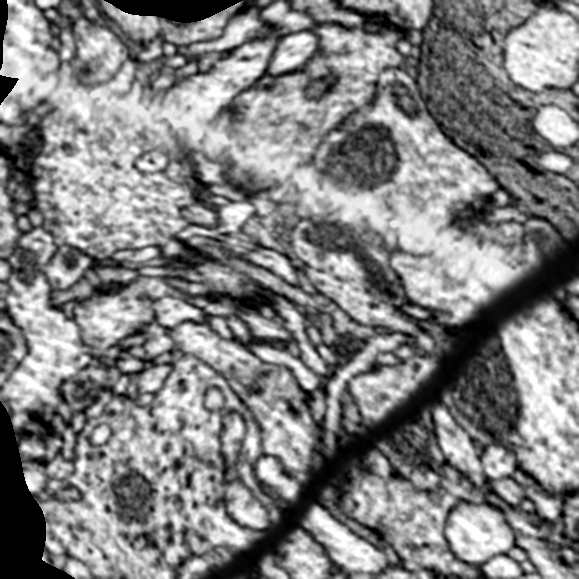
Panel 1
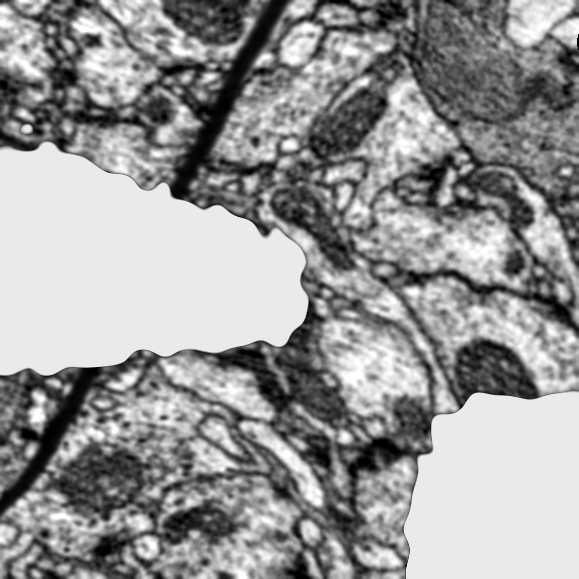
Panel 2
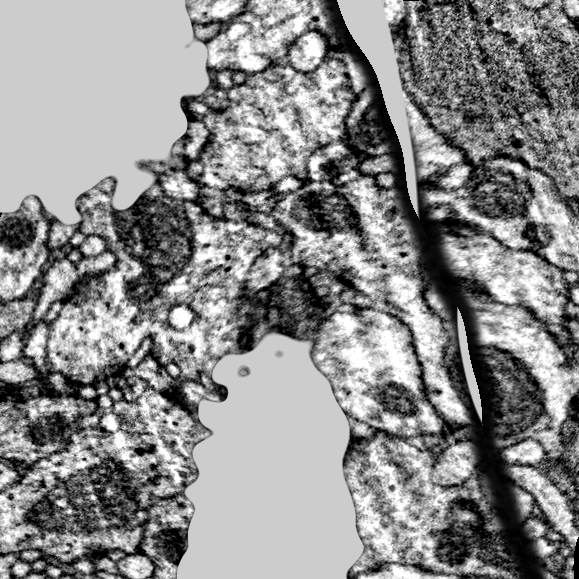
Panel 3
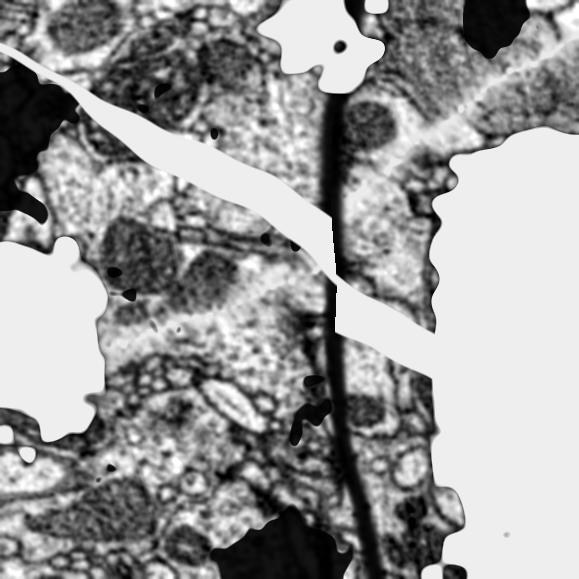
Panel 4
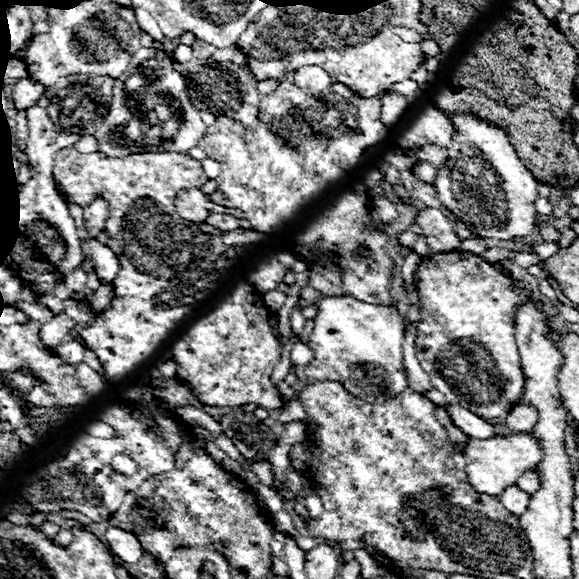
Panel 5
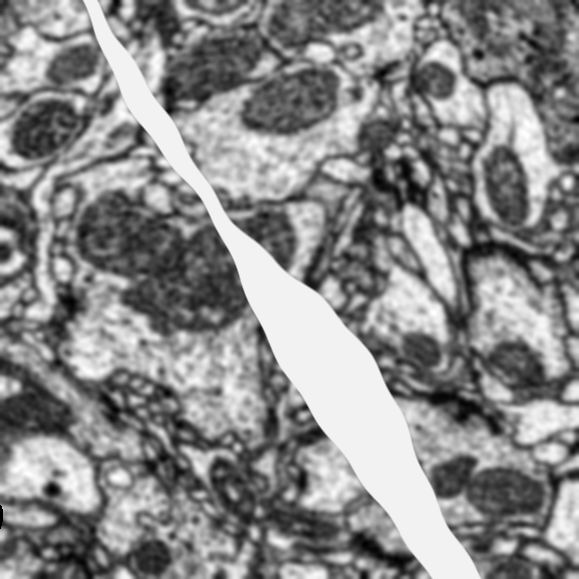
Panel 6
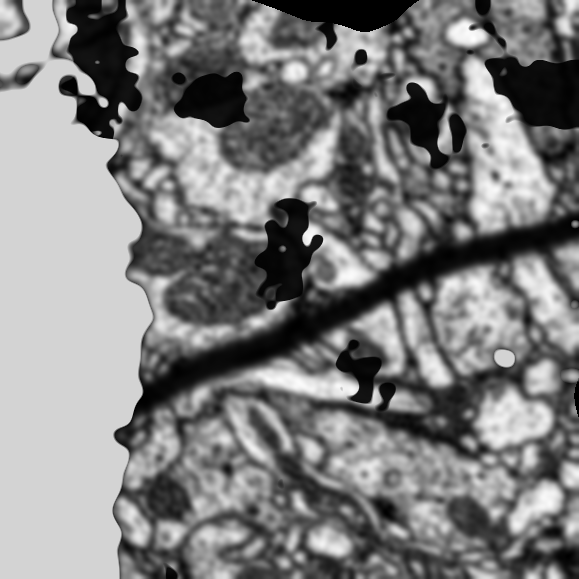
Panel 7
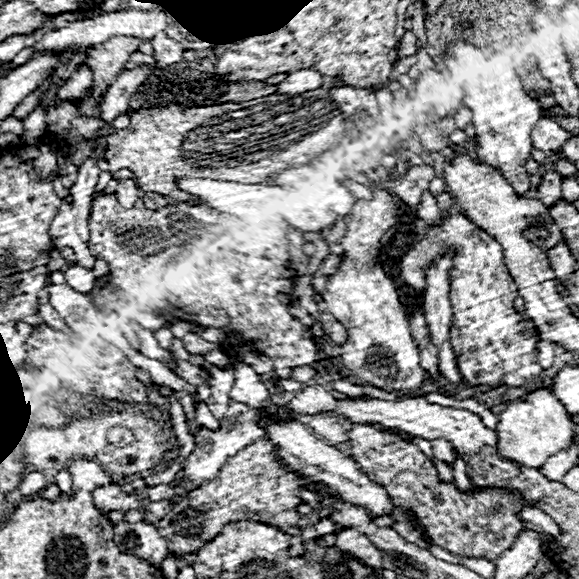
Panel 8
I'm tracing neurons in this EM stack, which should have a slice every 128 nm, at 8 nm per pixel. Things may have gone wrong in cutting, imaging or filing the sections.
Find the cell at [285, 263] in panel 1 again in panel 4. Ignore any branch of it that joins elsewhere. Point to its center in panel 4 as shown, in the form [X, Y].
[308, 300]

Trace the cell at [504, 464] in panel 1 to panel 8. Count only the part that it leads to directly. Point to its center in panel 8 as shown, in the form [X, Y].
[577, 387]

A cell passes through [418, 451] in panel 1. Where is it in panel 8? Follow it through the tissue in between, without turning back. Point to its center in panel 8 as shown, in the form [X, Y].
[379, 346]

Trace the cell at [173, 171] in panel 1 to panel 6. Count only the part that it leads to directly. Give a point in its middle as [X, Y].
[195, 308]

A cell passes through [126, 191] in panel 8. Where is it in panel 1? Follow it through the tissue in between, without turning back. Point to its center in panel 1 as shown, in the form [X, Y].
[203, 216]

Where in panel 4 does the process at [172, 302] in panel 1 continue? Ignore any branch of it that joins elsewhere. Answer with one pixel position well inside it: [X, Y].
[225, 395]

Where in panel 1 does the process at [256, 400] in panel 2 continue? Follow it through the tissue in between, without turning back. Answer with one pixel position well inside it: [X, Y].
[275, 393]

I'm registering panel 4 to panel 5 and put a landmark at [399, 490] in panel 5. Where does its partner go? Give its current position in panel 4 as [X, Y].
[377, 502]

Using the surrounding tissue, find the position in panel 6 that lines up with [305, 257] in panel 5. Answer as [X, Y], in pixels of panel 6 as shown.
[366, 267]

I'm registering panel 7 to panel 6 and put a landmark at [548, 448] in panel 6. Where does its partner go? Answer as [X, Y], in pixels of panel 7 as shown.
[511, 471]

